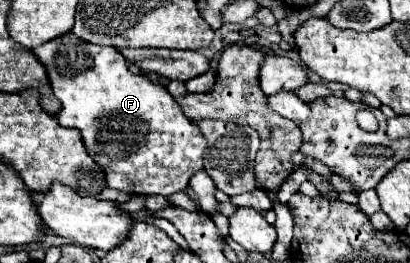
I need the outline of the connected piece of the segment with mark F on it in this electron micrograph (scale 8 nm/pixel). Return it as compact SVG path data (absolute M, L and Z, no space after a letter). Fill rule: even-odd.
M73 33L61 35L41 47L37 47L37 57L45 63L51 77L53 93L61 101L63 109L57 113L57 121L63 127L75 127L81 131L89 155L105 169L107 187L125 191L129 195L173 195L189 187L189 179L203 169L203 155L207 141L197 129L197 123L185 117L173 95L165 87L151 83L143 75L133 75L127 67L127 59L109 47L89 45ZM147 125L147 131L139 131Z

